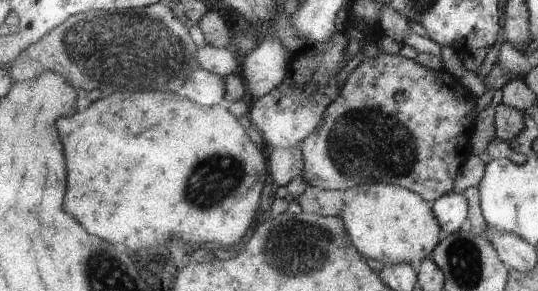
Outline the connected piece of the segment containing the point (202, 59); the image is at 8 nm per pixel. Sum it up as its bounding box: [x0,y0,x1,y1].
[198,44,241,79]

